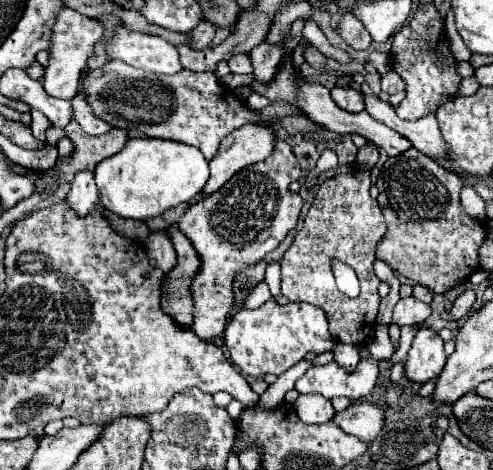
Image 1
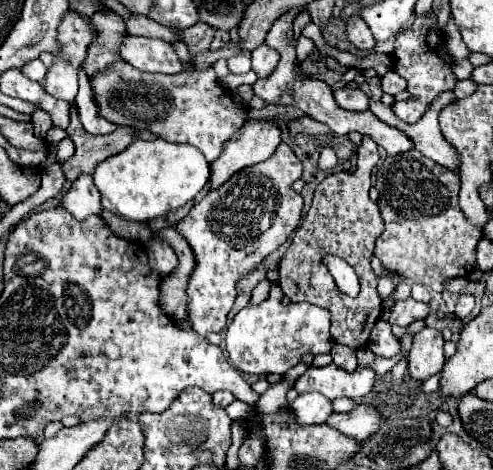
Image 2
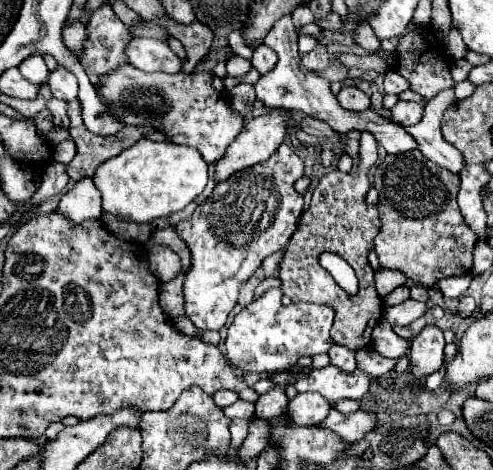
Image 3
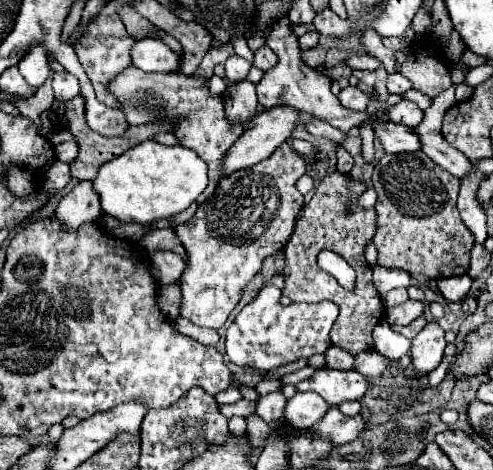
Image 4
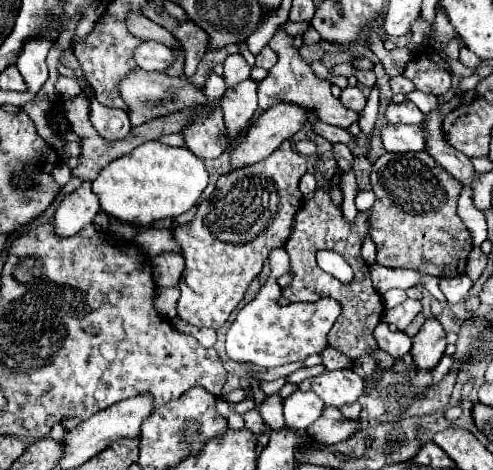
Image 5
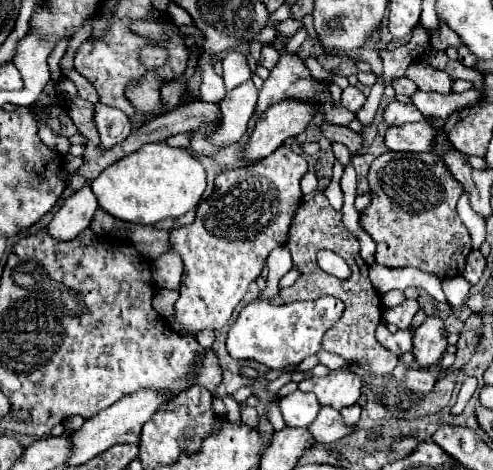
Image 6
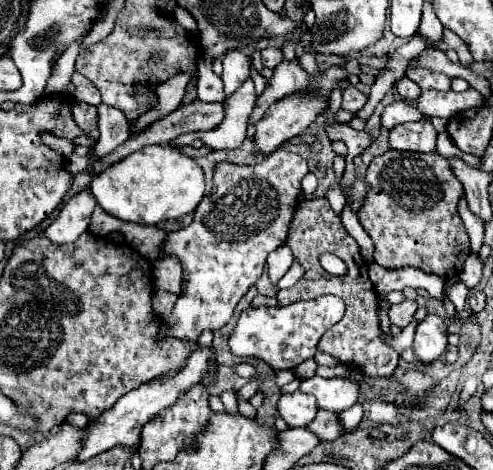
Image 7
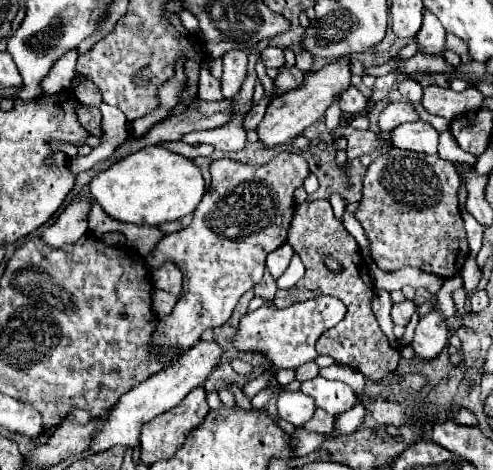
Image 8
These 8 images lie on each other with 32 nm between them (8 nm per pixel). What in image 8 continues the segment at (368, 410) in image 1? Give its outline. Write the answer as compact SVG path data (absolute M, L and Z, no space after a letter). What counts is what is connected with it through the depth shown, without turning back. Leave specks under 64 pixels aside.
M318 408L314 418L310 422L306 422L304 428L308 432L316 432L316 434L324 434L326 438L334 438L334 430L336 430L334 422L336 422L336 416L332 416L332 414Z

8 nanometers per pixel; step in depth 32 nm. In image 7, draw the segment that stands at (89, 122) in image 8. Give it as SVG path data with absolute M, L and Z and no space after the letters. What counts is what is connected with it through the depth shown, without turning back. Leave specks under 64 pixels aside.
M74 100L72 104L72 118L76 120L78 128L92 140L99 139L99 130L97 126L98 110L96 106L92 104L86 104L86 102L80 102L80 100Z

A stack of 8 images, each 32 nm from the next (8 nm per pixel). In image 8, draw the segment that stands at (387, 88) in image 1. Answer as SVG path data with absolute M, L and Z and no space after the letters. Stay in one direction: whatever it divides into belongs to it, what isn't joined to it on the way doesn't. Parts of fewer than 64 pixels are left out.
M404 78L404 80L398 84L398 92L400 92L406 100L410 100L410 102L422 100L422 86L420 86L416 80Z

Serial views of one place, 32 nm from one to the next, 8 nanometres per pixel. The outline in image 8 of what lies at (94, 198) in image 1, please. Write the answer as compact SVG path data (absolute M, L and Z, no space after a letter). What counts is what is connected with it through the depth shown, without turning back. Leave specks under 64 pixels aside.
M76 200L70 202L60 216L56 218L54 224L50 224L42 238L52 246L52 248L62 248L66 244L74 244L80 236L88 232L88 214L90 214L92 202L88 200Z

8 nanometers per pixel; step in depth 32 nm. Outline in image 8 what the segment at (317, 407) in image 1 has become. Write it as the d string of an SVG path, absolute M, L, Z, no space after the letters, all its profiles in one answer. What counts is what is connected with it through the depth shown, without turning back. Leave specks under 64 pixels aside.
M280 392L278 396L278 416L294 426L304 426L312 420L316 404L310 396L302 392Z

